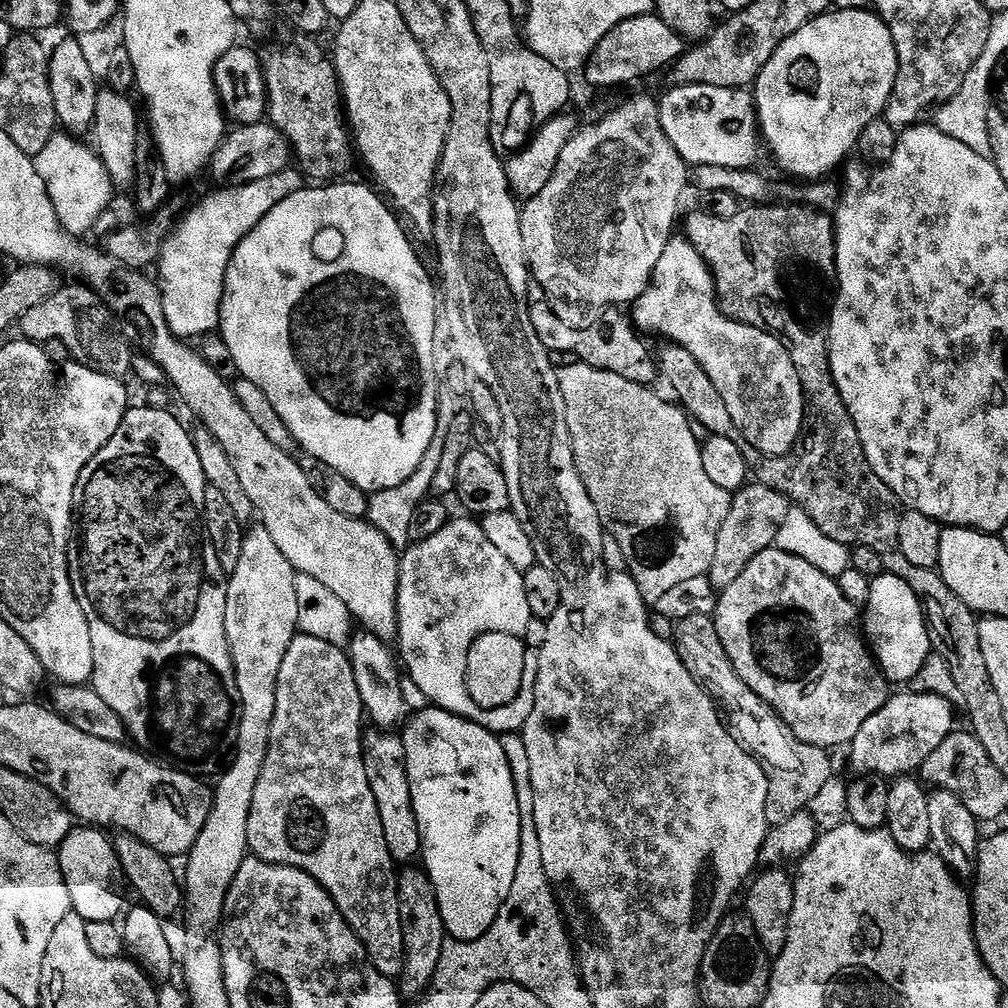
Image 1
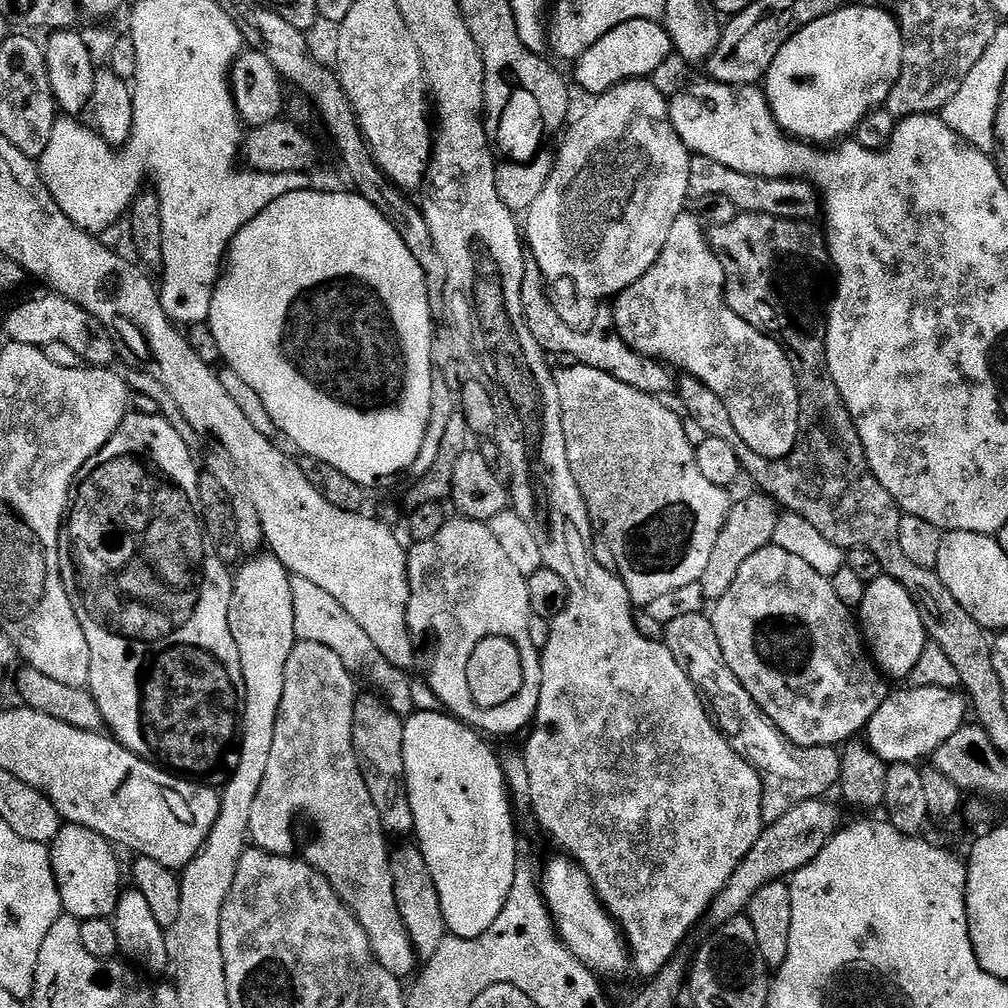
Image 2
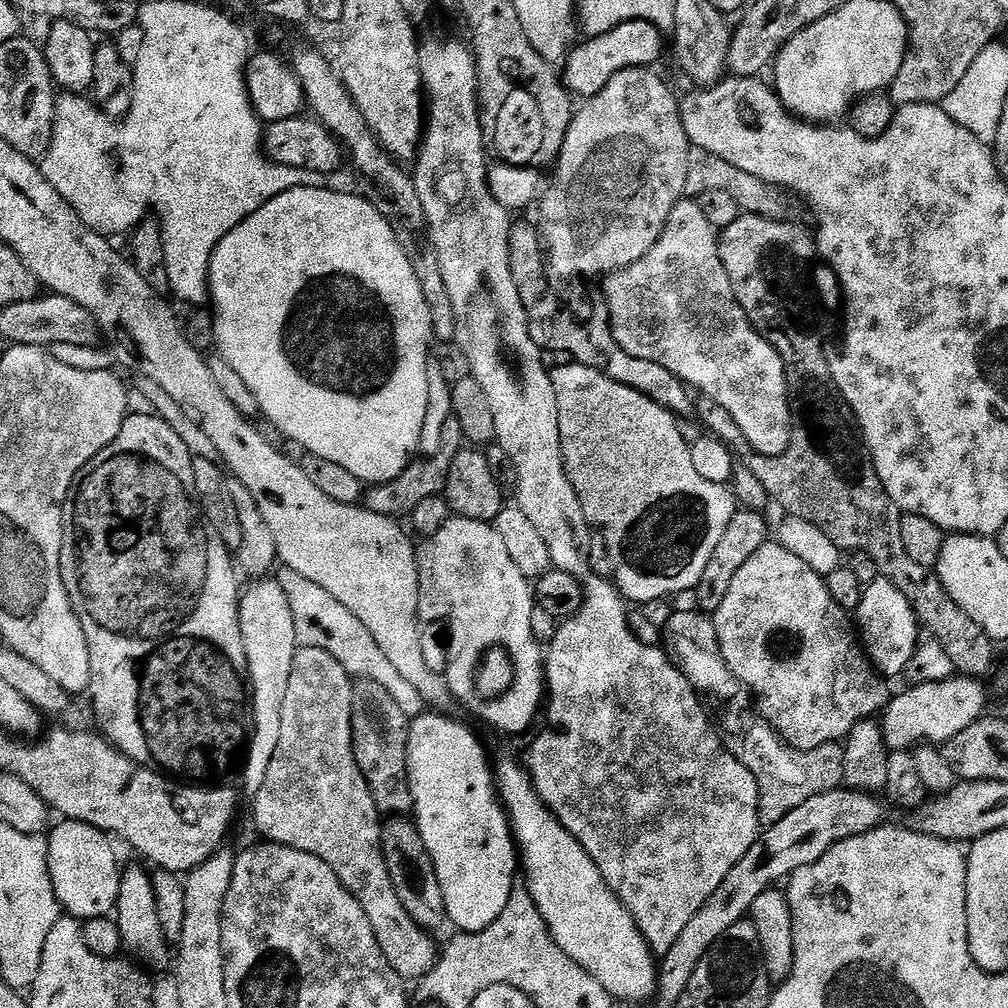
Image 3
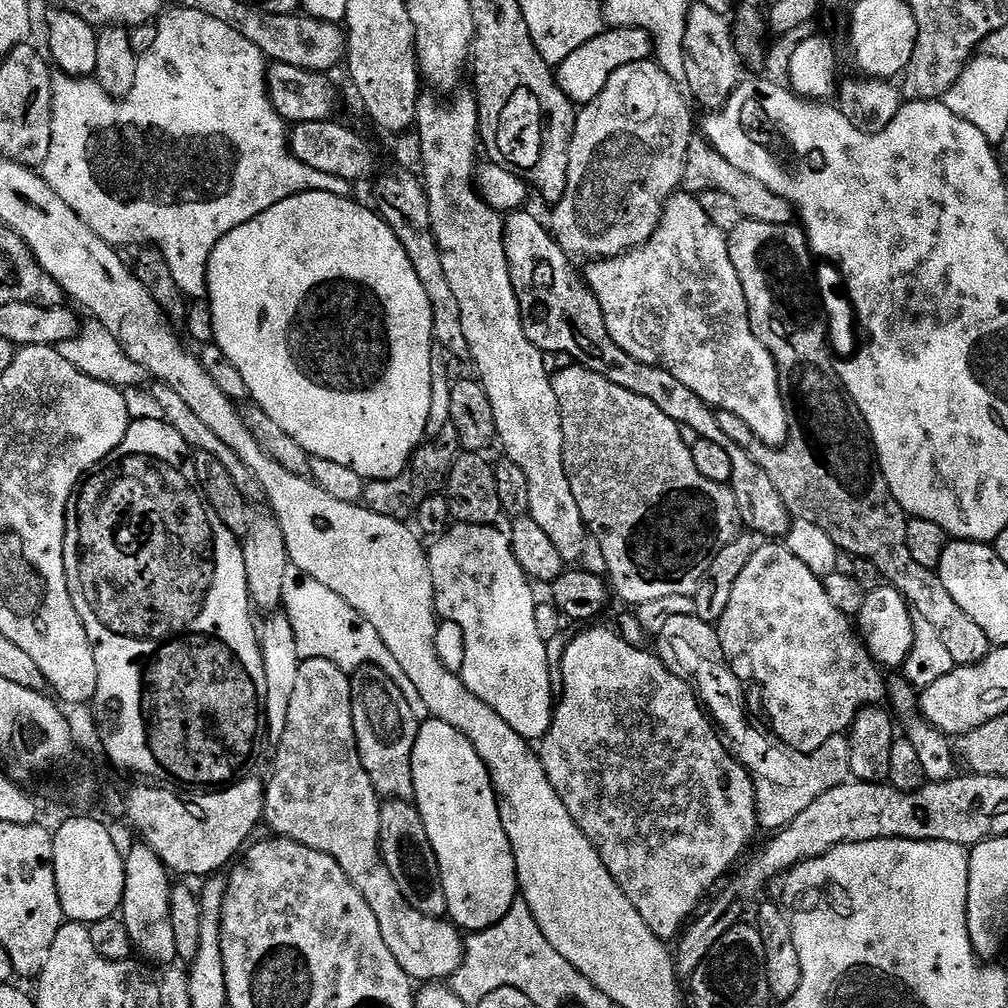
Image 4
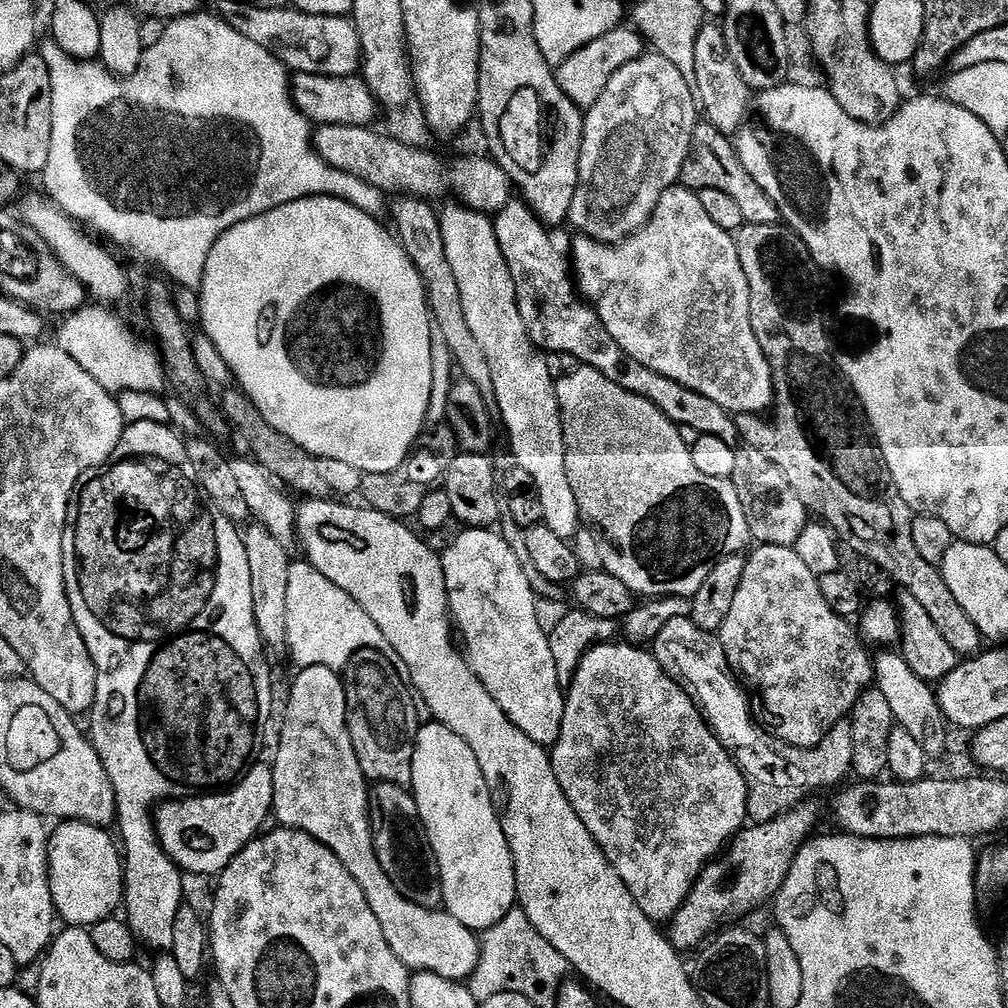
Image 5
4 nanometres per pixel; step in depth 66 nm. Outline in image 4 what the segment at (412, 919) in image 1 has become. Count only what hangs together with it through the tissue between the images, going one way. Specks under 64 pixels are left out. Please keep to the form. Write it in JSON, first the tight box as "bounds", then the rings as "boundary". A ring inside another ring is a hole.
{"bounds":[378,800,448,917],"boundary":[[[384,800],[378,818],[378,838],[380,856],[386,870],[390,870],[394,886],[402,890],[402,898],[406,898],[414,910],[422,910],[424,916],[447,917],[448,903],[446,890],[442,890],[438,858],[434,854],[434,846],[430,846],[422,814],[416,809],[415,803],[410,800]]]}

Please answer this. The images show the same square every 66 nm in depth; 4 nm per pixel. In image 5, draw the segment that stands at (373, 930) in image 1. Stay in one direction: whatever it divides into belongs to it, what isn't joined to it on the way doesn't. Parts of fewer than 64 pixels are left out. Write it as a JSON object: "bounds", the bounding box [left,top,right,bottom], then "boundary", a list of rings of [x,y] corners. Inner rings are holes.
{"bounds":[271,666,480,981],"boundary":[[[310,666],[299,669],[295,674],[296,681],[293,682],[292,693],[288,696],[284,729],[280,732],[280,745],[276,748],[276,764],[271,765],[274,774],[272,816],[275,823],[282,828],[293,828],[310,834],[310,838],[325,844],[336,855],[338,862],[342,862],[342,866],[350,870],[350,878],[354,878],[354,882],[362,886],[362,894],[366,894],[370,910],[374,910],[374,915],[381,923],[386,942],[390,942],[394,954],[398,954],[401,962],[413,973],[433,972],[447,980],[467,981],[480,961],[480,940],[477,933],[462,926],[462,922],[458,922],[458,918],[454,918],[446,910],[423,908],[410,902],[393,886],[392,877],[386,874],[386,870],[382,870],[378,862],[368,813],[370,781],[364,777],[358,754],[354,750],[354,742],[350,738],[346,690],[341,673],[326,666]]]}

